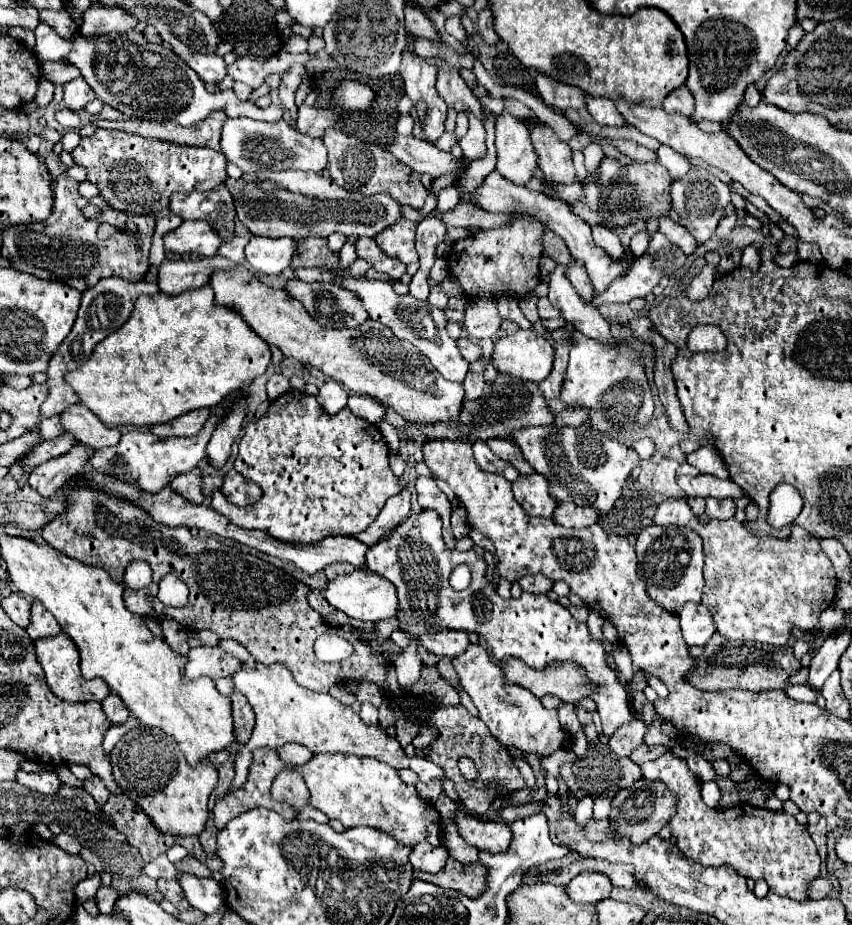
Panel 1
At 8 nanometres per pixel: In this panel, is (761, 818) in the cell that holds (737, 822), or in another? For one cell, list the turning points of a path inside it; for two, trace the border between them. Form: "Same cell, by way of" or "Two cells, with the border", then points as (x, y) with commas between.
Same cell, by way of (749, 821)

